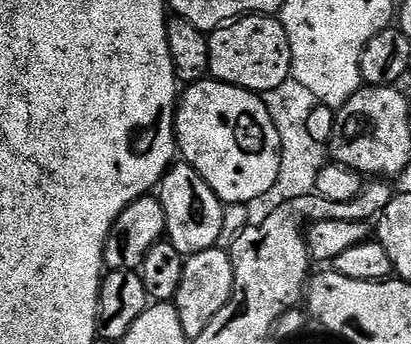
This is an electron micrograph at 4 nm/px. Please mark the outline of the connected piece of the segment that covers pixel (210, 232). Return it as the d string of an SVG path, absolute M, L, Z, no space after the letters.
M178 161L171 166L161 181L160 198L166 218L165 238L173 247L180 249L182 255L195 255L218 246L226 207L216 193L212 193L208 181L204 181L204 177L200 177L189 163Z

